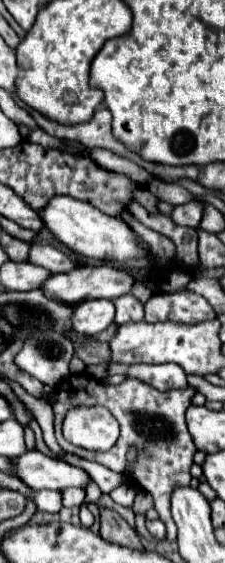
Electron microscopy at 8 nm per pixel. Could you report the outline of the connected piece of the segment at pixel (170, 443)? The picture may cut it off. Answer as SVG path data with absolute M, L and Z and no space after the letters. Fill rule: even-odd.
M69 375L55 387L53 401L51 401L51 407L55 413L55 437L57 437L57 443L67 453L75 453L83 459L101 463L115 473L125 473L129 465L127 449L135 447L137 461L131 465L131 471L129 471L129 475L133 477L131 481L133 485L151 493L155 511L159 513L159 519L167 527L167 541L175 541L177 537L177 527L175 527L175 521L171 519L171 493L173 489L181 485L189 485L191 481L189 467L193 465L193 455L197 451L185 425L185 411L191 405L191 399L195 393L197 393L195 387L157 391L155 387L149 387L147 383L141 383L139 379L133 379L133 377L127 377L119 385L105 385L89 375ZM77 405L103 405L113 413L113 417L119 421L119 427L121 427L121 435L115 447L111 447L109 451L83 453L81 447L75 447L65 441L65 437L61 435L61 423L67 409Z

